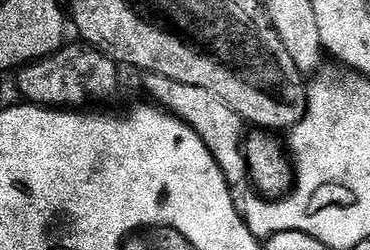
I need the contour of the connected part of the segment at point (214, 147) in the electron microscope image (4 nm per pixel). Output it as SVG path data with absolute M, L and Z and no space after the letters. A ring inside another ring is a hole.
M148 74L144 78L145 89L150 93L152 100L165 112L178 117L187 123L207 143L207 151L219 163L219 171L227 179L230 187L238 187L250 180L249 164L245 162L245 139L247 136L246 122L236 115L227 115L225 105L211 91L203 91L203 87L187 87L187 83L175 83L163 75Z

